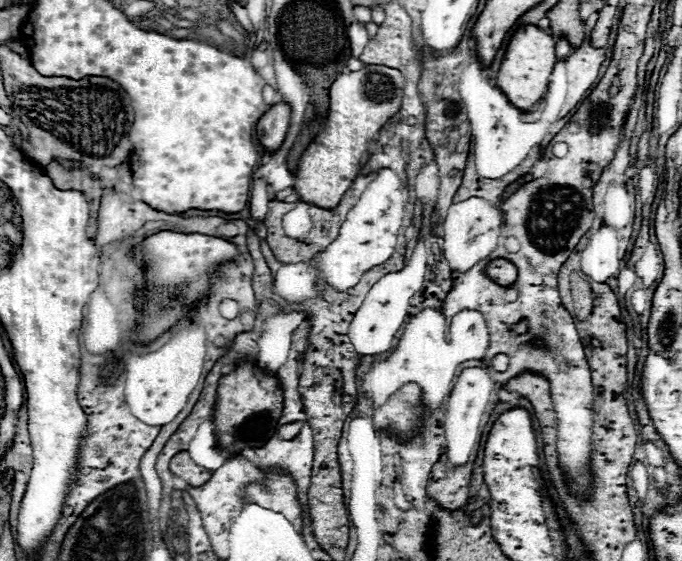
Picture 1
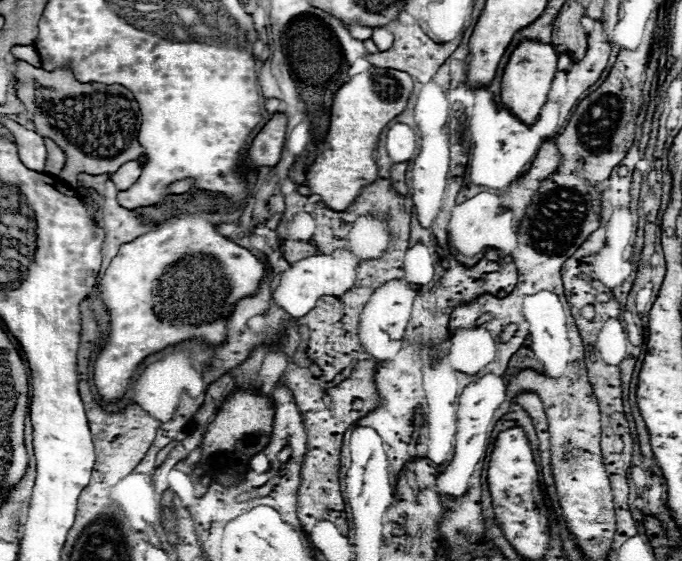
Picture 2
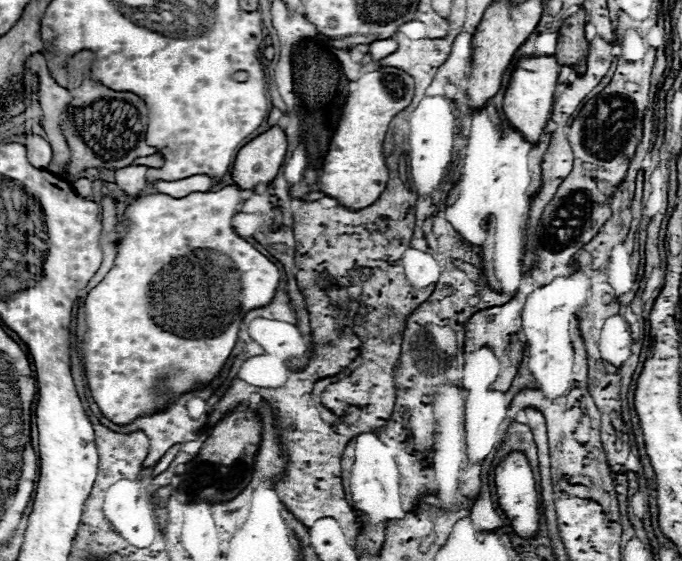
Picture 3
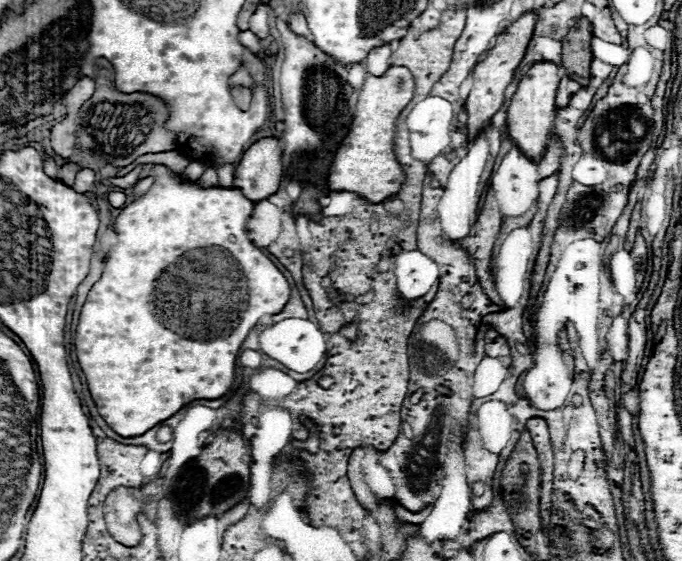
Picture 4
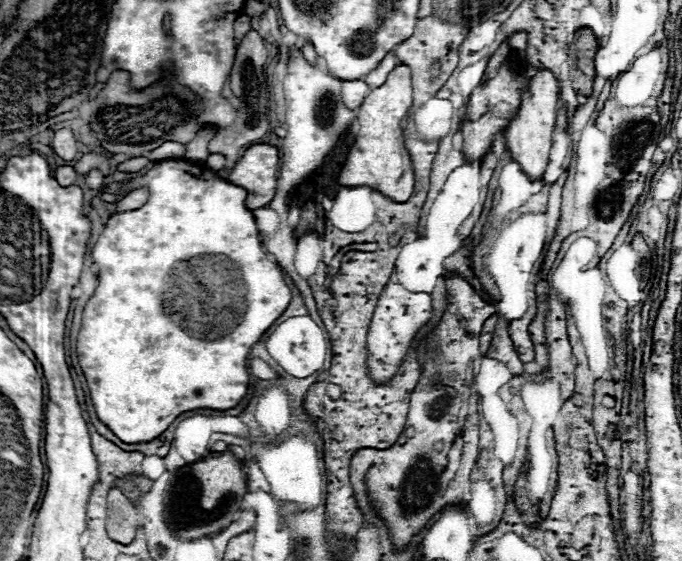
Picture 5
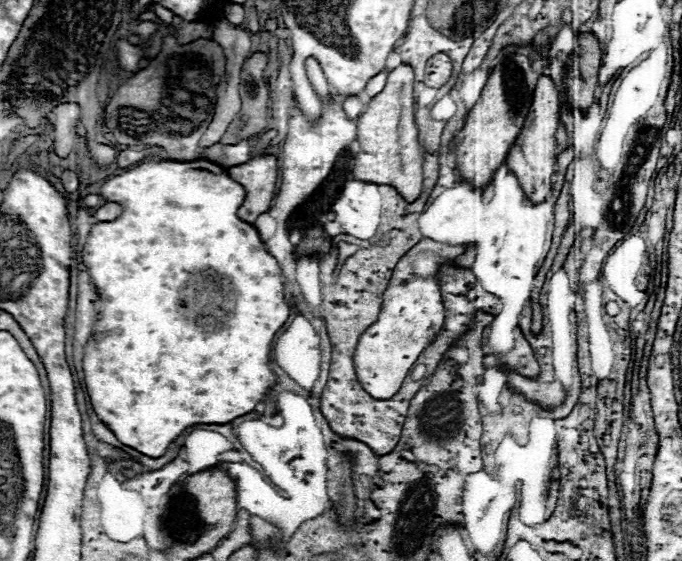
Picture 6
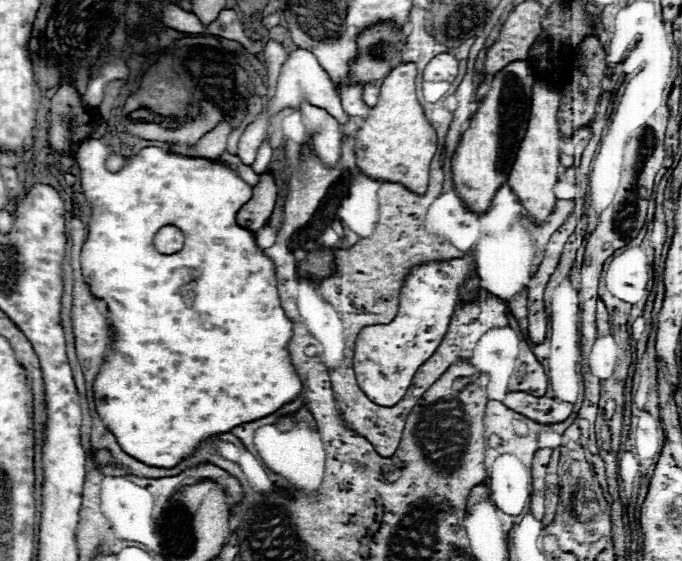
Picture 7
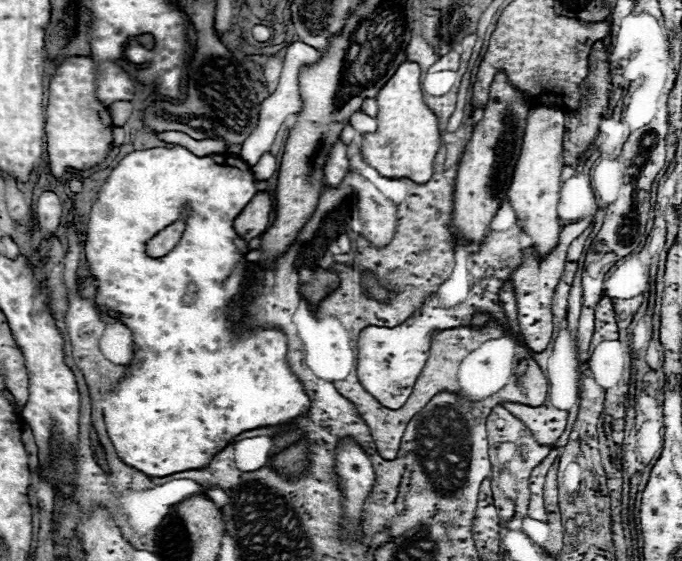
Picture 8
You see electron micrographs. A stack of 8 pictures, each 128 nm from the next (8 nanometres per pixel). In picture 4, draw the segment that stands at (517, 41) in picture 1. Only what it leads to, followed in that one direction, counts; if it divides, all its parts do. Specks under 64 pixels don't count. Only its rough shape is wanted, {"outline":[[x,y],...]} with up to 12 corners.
{"outline":[[536,62],[508,106],[510,140],[538,158],[556,116],[558,66]]}

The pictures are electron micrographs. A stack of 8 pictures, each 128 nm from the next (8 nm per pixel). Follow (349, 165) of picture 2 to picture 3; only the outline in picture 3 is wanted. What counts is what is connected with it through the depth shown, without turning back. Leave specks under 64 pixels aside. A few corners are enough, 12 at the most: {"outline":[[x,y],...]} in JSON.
{"outline":[[360,76],[324,158],[326,196],[352,210],[390,178],[382,144],[414,78]]}

